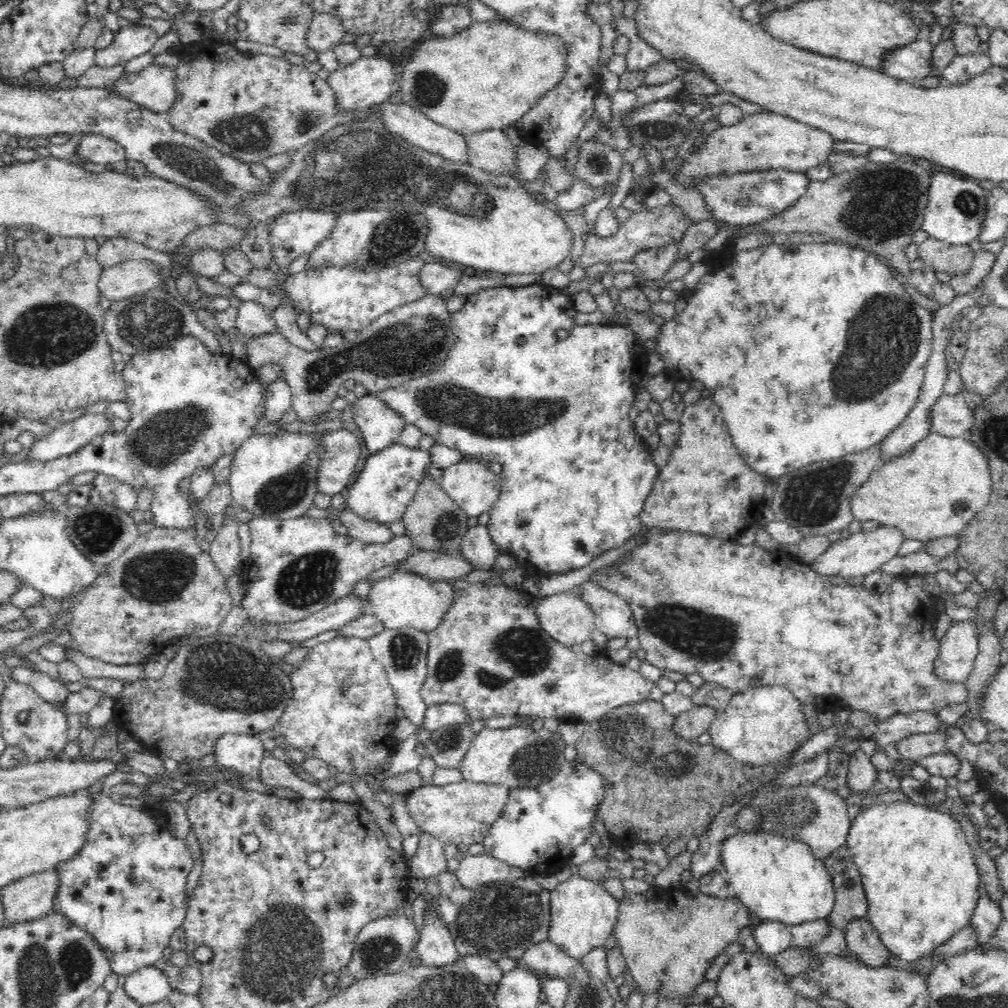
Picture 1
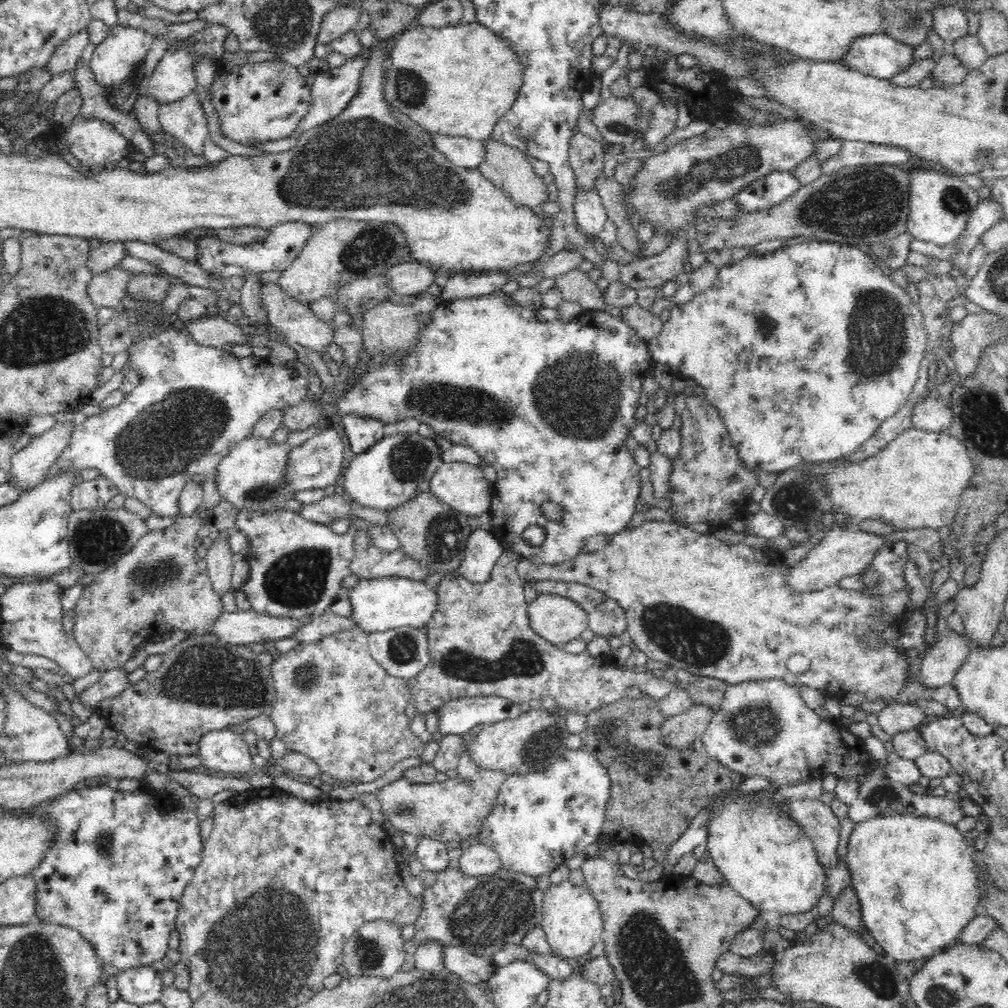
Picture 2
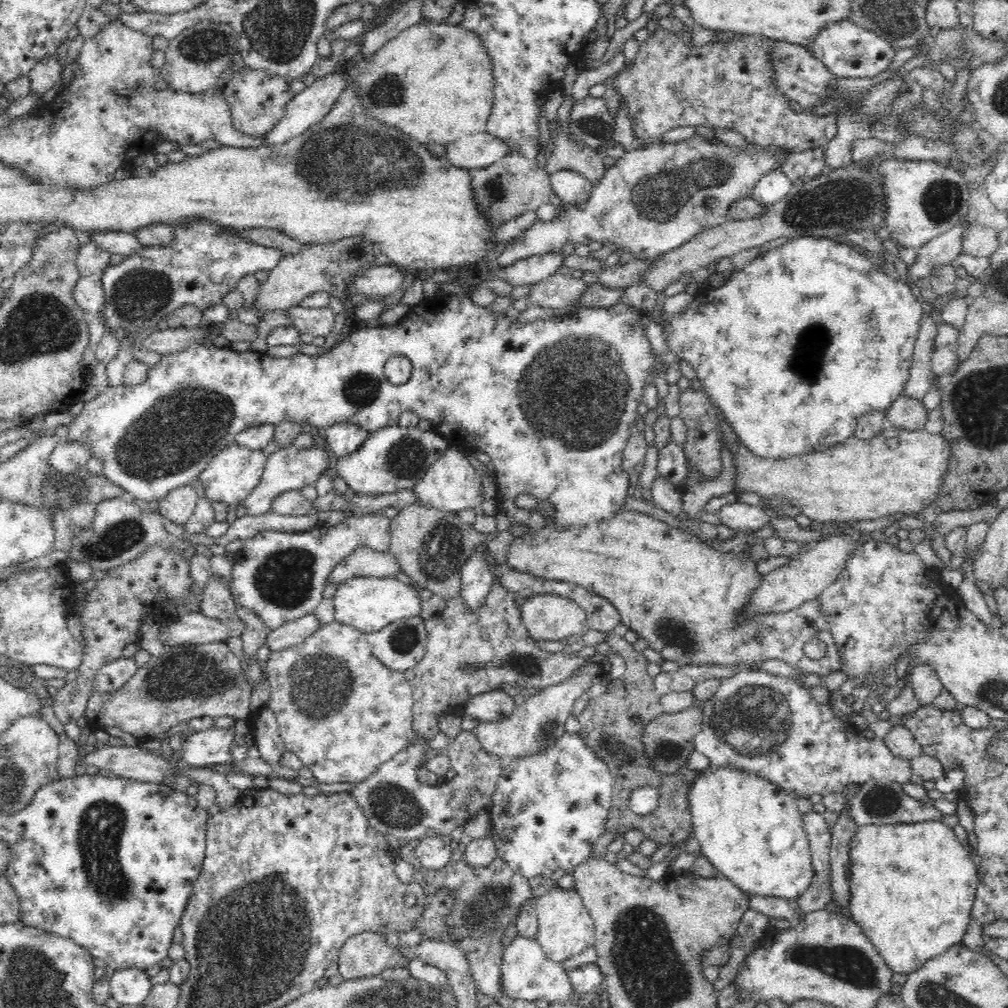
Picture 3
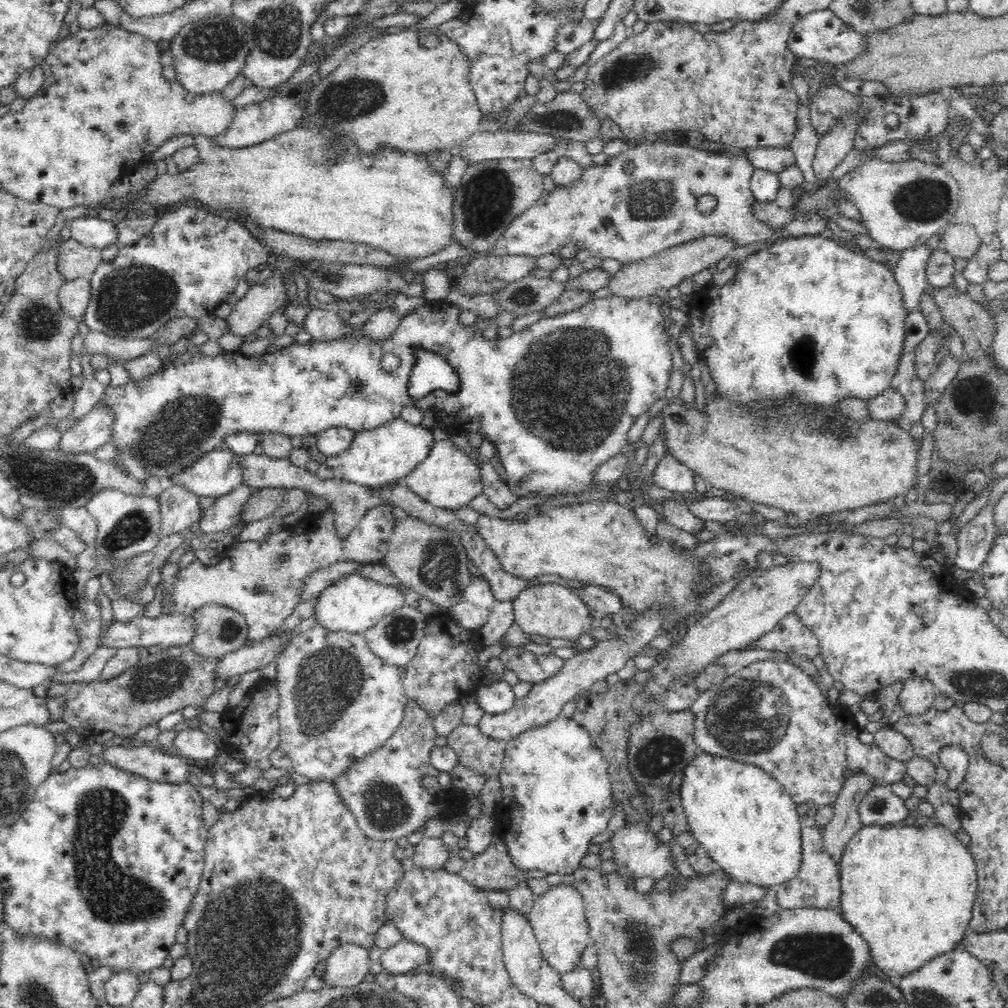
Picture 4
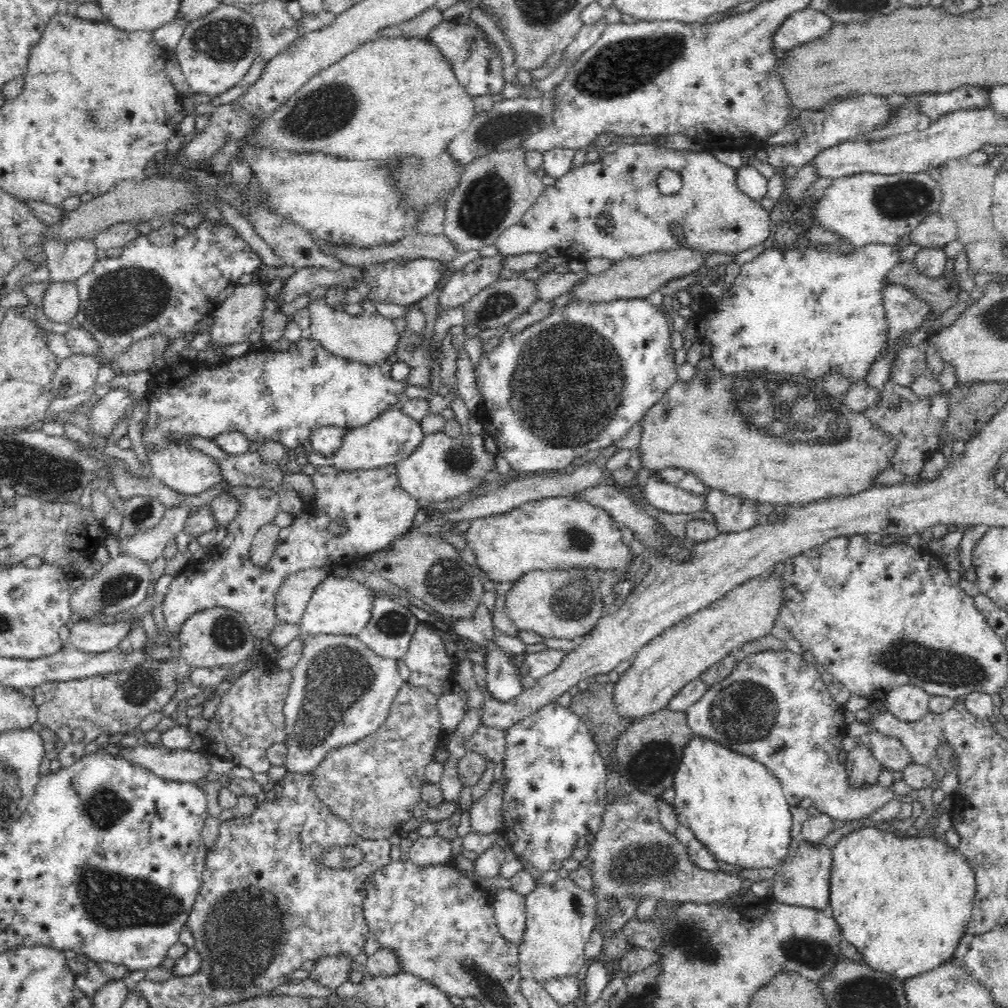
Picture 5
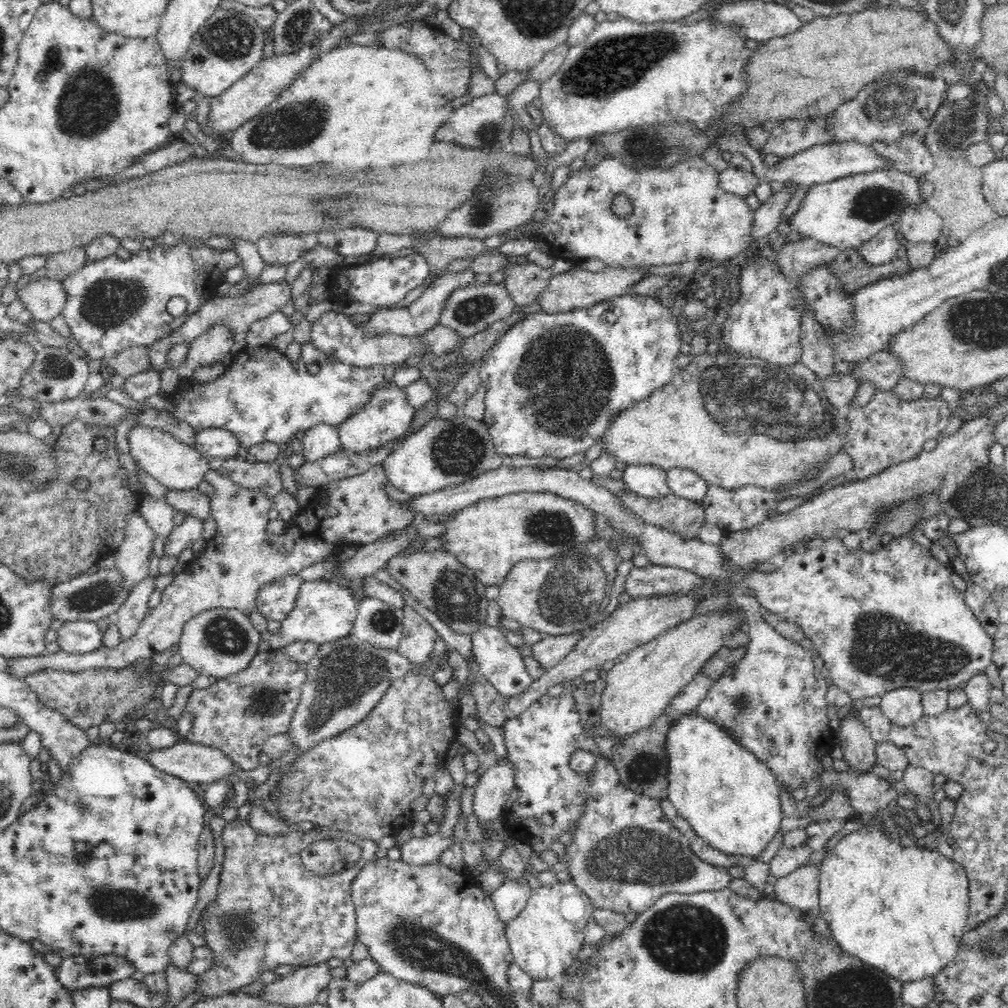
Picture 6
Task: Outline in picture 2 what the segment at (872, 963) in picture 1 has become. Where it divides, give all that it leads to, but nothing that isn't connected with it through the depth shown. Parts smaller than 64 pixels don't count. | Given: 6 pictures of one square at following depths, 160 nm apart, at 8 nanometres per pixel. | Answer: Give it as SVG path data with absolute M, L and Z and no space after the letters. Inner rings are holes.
M854 887L844 890L844 894L834 902L830 914L831 920L836 921L844 928L849 928L852 932L858 933L858 935L868 932L862 920L862 907Z

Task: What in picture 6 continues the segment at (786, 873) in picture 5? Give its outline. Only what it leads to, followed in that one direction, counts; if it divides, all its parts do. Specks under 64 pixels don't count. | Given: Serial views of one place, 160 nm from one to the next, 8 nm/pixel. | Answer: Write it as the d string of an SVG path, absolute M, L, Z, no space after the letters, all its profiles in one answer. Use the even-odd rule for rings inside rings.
M807 862L773 884L776 898L784 904L817 913L820 902L820 864Z

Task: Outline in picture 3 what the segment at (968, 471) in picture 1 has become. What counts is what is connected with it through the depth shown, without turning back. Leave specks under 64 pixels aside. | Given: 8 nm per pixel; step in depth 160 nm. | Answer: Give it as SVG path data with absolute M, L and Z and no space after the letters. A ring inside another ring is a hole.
M891 428L872 440L864 442L851 438L844 445L836 446L830 452L806 454L800 458L786 458L784 461L773 458L755 457L739 441L736 442L736 453L733 456L734 469L738 473L735 493L754 492L760 498L782 496L792 503L800 504L802 514L813 522L839 522L878 520L886 516L917 516L922 520L926 508L937 504L938 496L945 488L946 478L950 474L950 462L953 460L950 441L940 433L928 434L924 430L908 431Z

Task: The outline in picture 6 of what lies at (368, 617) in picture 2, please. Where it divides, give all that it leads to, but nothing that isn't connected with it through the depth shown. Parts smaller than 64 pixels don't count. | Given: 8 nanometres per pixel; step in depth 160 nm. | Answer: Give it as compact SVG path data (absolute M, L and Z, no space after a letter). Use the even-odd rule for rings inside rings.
M309 581L302 586L302 591L296 600L296 609L281 622L277 636L268 637L271 650L283 649L295 640L315 642L321 645L334 639L350 635L359 618L359 606L354 592L348 586L336 582Z

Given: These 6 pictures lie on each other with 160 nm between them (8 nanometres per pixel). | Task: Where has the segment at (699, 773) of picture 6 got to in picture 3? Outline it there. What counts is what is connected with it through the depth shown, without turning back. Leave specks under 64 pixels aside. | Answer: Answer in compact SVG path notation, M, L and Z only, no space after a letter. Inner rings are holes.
M710 765L694 782L689 803L694 826L692 836L699 840L704 857L742 892L764 898L783 898L792 902L798 901L812 886L816 871L812 866L810 841L801 813L794 803L794 797L778 785L755 777L752 773Z

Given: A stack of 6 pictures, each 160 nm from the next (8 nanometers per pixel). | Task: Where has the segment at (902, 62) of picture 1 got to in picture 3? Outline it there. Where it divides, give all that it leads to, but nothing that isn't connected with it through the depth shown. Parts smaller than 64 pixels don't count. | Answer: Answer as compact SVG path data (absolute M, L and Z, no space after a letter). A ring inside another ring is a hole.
M852 20L839 22L822 30L808 50L838 78L876 78L892 66L898 52L893 43L878 36L874 31L858 26Z

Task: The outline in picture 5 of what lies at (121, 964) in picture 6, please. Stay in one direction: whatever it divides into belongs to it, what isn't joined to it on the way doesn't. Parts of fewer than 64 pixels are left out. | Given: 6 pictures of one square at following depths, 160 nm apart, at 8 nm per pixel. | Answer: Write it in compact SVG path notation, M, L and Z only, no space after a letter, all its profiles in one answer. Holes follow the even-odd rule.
M88 960L84 974L76 975L76 985L93 998L108 981L127 978L129 971L125 966L110 962L96 962Z

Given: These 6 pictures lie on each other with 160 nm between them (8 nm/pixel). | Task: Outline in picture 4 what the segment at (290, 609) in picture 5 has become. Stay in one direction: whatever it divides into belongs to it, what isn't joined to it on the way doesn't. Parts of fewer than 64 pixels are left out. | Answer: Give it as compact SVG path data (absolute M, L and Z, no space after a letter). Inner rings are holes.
M348 560L348 562L338 562L333 566L314 572L307 579L302 600L318 597L327 587L332 586L332 584L335 584L343 577L356 574L360 568L364 568L366 565L366 563L357 562L356 560Z

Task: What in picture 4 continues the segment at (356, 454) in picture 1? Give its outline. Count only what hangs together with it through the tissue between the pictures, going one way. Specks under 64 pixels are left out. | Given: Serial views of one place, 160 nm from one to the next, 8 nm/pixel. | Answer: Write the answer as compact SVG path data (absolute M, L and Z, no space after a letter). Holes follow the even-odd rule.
M244 483L230 494L226 494L225 497L217 498L210 508L202 510L198 522L199 528L203 532L211 534L228 530L234 524L238 524L248 500L257 493L256 489L256 487Z

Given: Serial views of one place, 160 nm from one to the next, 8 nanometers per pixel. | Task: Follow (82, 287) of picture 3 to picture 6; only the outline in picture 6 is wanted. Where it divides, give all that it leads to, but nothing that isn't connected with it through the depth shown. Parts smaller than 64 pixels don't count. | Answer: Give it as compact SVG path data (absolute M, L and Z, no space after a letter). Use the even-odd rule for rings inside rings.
M47 276L38 280L31 279L26 287L17 289L17 295L34 319L44 323L62 316L68 302L62 282Z

